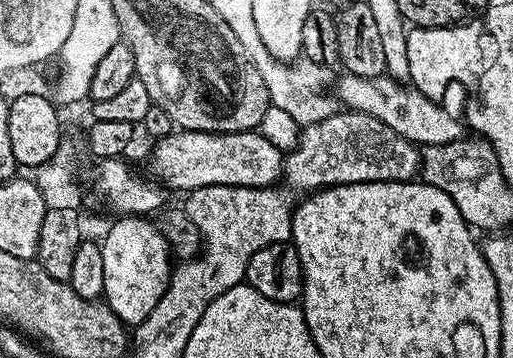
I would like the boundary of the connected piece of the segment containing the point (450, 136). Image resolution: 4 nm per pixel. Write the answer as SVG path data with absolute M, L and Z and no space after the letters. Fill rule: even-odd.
M349 73L337 76L336 99L343 108L351 111L359 111L362 114L370 114L376 121L392 129L400 137L404 137L417 145L426 148L434 145L444 145L446 142L454 142L463 138L464 123L458 119L439 100L430 99L424 93L420 93L412 85L391 79L387 74L380 77L356 77ZM463 127L463 131L462 131Z

